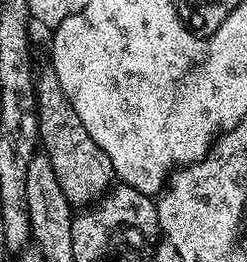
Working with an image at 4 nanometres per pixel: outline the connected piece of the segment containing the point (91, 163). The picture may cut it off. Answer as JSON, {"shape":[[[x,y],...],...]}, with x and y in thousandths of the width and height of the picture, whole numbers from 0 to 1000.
{"shape":[[[198,252],[142,294],[142,385],[158,408],[166,580],[198,603],[198,618],[215,618],[215,664],[231,664],[247,725],[263,725],[263,756],[291,786],[389,779],[470,698],[457,618],[441,618],[425,573],[377,542],[328,450],[312,450],[312,420],[296,420],[279,374],[263,374],[263,344],[247,344],[231,282]]]}

